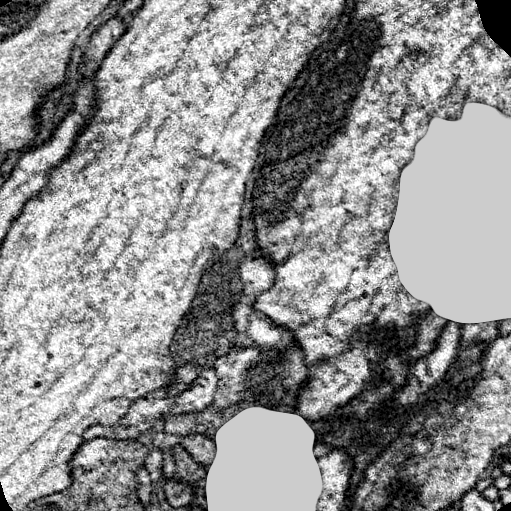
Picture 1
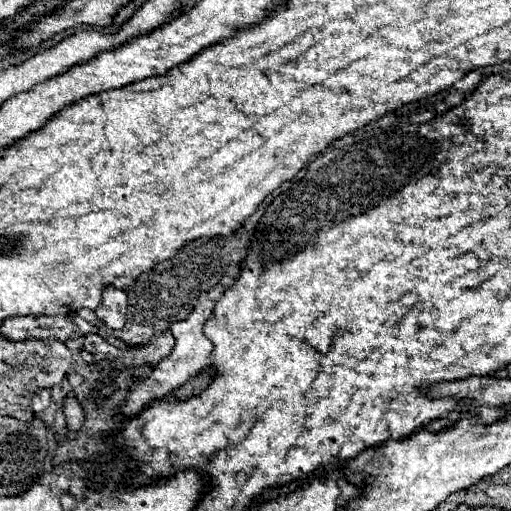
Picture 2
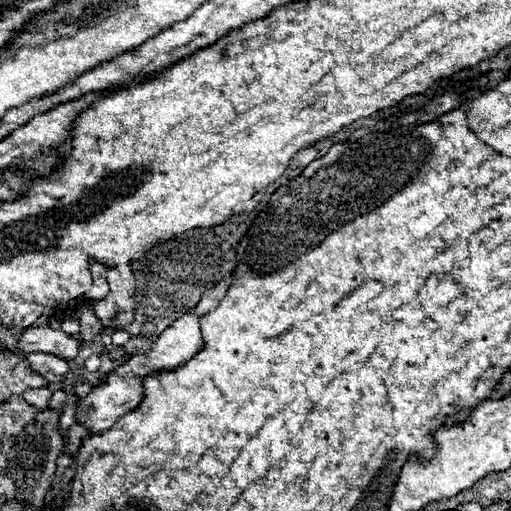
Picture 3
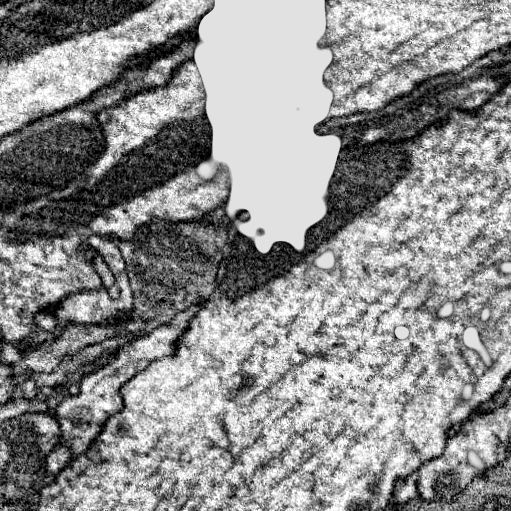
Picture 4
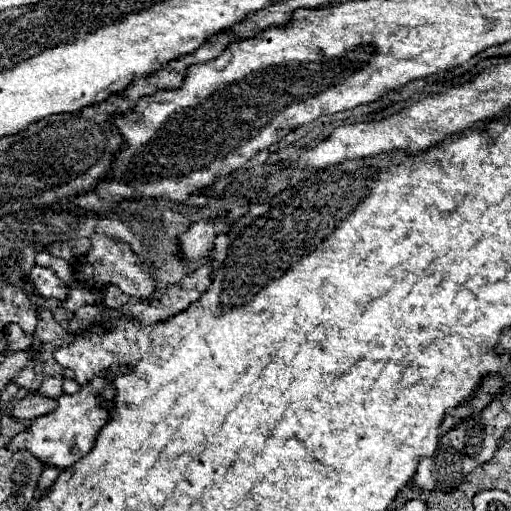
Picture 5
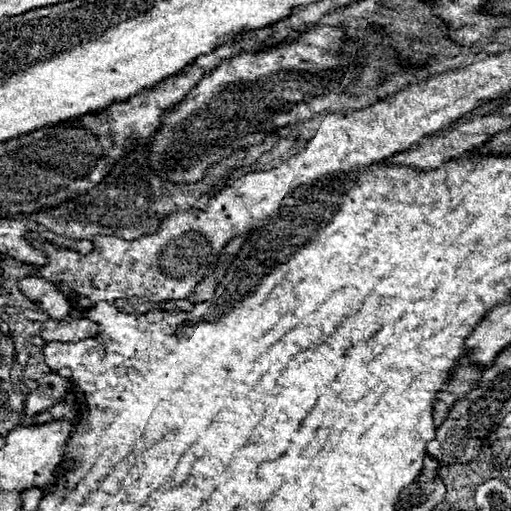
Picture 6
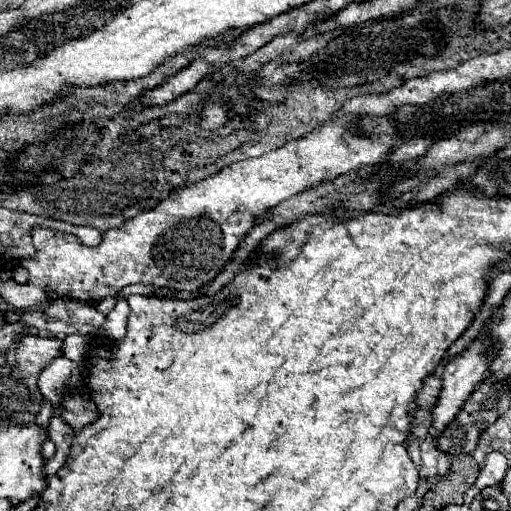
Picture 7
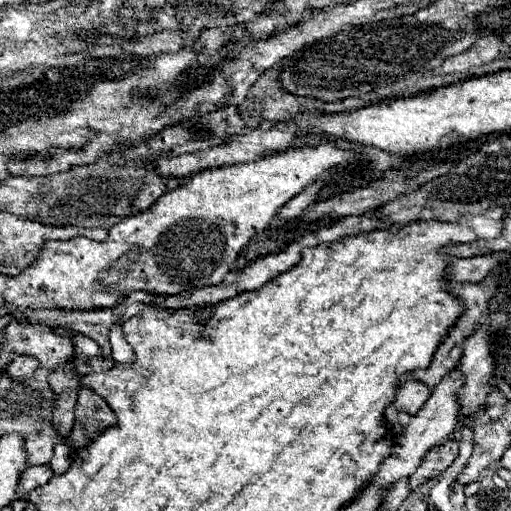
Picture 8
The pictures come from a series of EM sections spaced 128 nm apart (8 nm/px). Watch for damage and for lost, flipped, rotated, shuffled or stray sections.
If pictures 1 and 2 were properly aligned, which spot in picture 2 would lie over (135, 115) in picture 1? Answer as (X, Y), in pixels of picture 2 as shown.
(224, 73)

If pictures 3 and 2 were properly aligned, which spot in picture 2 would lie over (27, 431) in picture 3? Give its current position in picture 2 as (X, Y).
(20, 435)

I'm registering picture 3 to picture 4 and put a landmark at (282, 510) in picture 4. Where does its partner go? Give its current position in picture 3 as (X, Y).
(289, 506)

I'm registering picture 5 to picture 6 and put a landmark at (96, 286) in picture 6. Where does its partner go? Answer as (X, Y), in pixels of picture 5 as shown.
(100, 278)

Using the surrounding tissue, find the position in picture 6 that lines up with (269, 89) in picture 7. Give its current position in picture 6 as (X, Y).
(265, 97)

